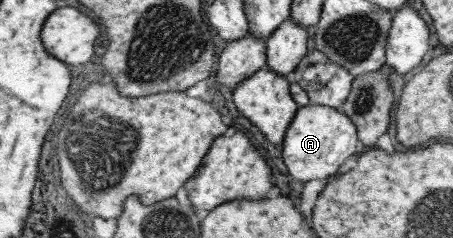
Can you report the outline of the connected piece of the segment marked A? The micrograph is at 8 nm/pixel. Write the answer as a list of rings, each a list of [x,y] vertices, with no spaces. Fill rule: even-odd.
[[[317,103],[298,107],[281,143],[281,158],[287,172],[301,183],[308,180],[329,180],[339,174],[337,170],[345,162],[345,158],[365,149],[356,137],[355,125],[347,116],[336,108]]]

